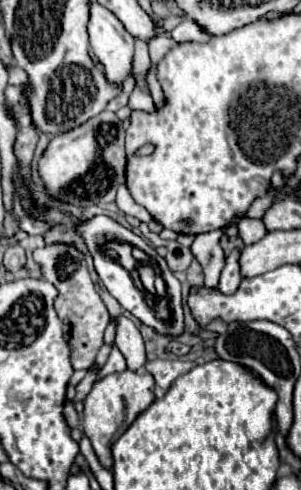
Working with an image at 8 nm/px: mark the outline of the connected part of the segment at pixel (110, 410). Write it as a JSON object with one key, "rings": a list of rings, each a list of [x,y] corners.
{"rings":[[[145,369],[141,371],[121,371],[121,373],[111,373],[109,377],[103,377],[93,383],[91,391],[87,393],[83,405],[85,405],[85,415],[83,415],[83,433],[91,439],[93,449],[105,469],[111,469],[113,459],[111,459],[111,445],[129,429],[129,425],[155,401],[153,393],[155,381],[153,375],[147,373]]]}

